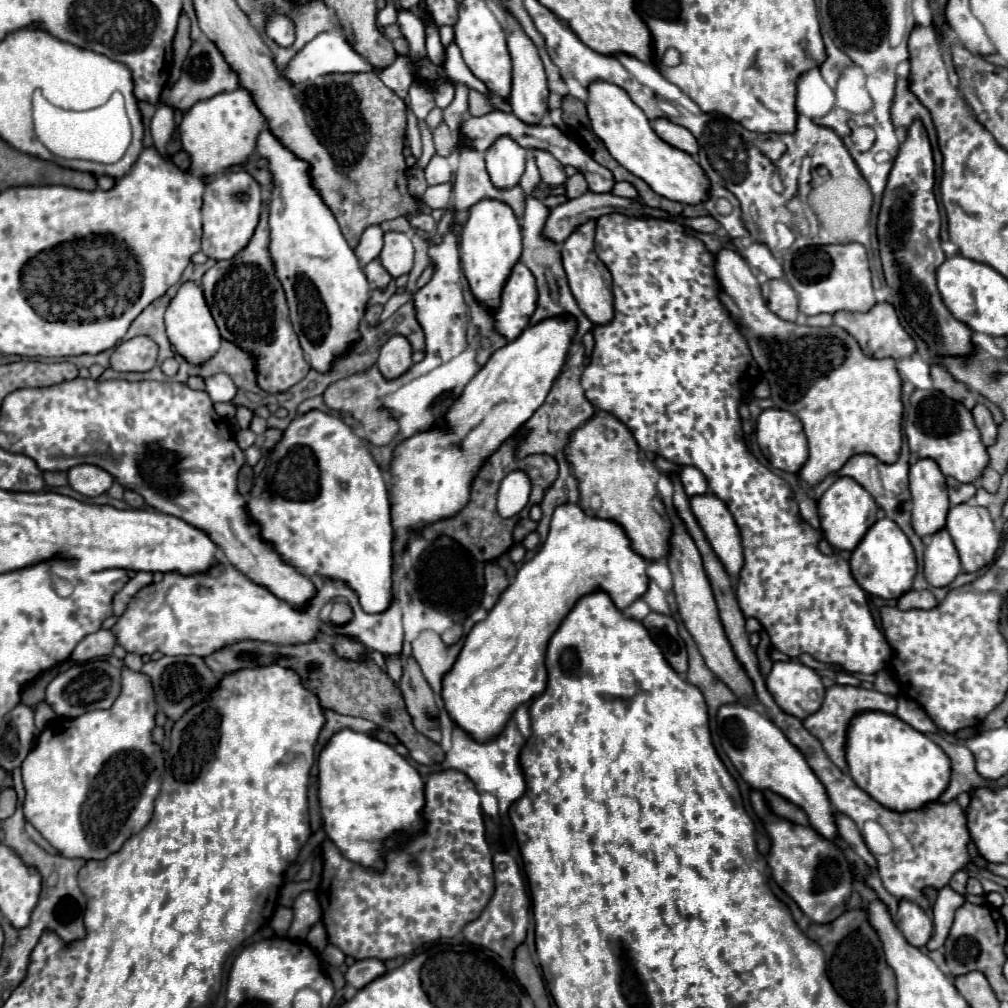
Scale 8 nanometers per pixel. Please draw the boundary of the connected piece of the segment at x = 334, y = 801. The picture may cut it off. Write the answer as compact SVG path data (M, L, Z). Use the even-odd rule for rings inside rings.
M355 730L333 734L319 752L317 766L327 836L345 858L361 866L383 868L379 850L391 846L391 834L419 826L419 810L423 810L423 780L419 772L391 746Z

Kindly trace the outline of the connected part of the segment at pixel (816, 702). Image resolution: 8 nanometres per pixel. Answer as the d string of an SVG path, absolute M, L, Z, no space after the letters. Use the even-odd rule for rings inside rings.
M797 660L773 662L765 684L777 706L799 720L815 714L825 698L825 686L819 674Z

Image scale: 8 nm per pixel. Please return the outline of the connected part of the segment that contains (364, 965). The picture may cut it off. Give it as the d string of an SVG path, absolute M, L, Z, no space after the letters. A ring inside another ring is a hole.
M371 958L371 960L359 960L353 966L349 966L349 970L345 972L345 980L347 984L361 990L363 986L367 986L369 982L373 982L383 974L385 974L385 964L381 960Z

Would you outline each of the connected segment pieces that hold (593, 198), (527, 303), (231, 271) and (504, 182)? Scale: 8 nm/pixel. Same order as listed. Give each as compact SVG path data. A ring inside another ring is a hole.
M585 192L585 196L579 196L575 200L567 200L565 204L559 204L557 208L551 210L549 220L545 224L543 234L547 238L551 238L553 242L565 242L571 232L589 222L589 220L597 220L603 214L611 214L611 212L623 212L629 216L655 216L655 218L673 218L667 212L655 210L655 208L647 208L645 204L639 202L631 202L629 198L619 198L613 194L593 194L593 192Z
M517 262L501 294L501 304L493 314L495 330L509 342L515 340L529 324L537 308L535 276L523 262Z
M265 208L261 212L261 220L259 220L259 224L255 228L255 234L249 240L249 244L233 260L221 260L213 268L209 268L201 278L201 288L203 288L205 302L211 310L211 316L215 318L215 322L219 326L221 338L235 344L235 346L239 346L241 350L249 352L255 358L257 386L261 390L265 390L269 394L279 394L279 392L289 390L297 382L301 382L307 376L307 372L311 370L311 366L305 360L305 354L299 346L297 334L295 334L295 330L291 326L291 320L289 320L289 306L287 306L283 286L281 286L279 278L275 276L275 266L273 266L273 260L271 260L271 254L269 254L271 238L269 238L267 216L269 216L269 210Z
M499 138L485 154L487 174L495 188L509 190L519 184L525 170L525 150L511 142L511 138Z

